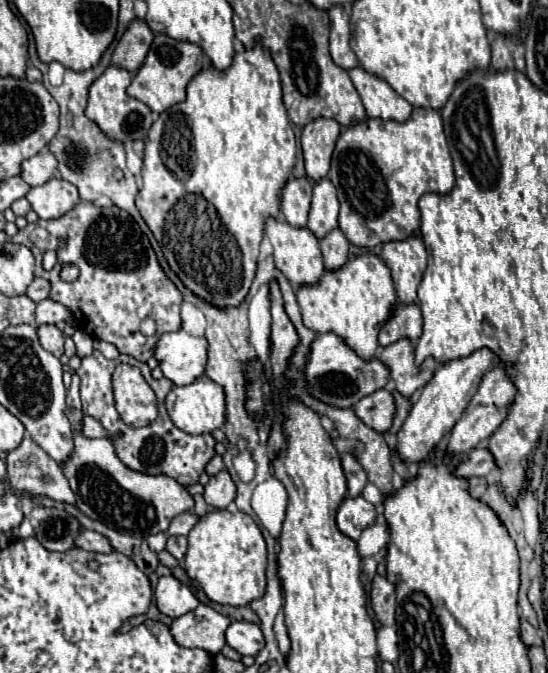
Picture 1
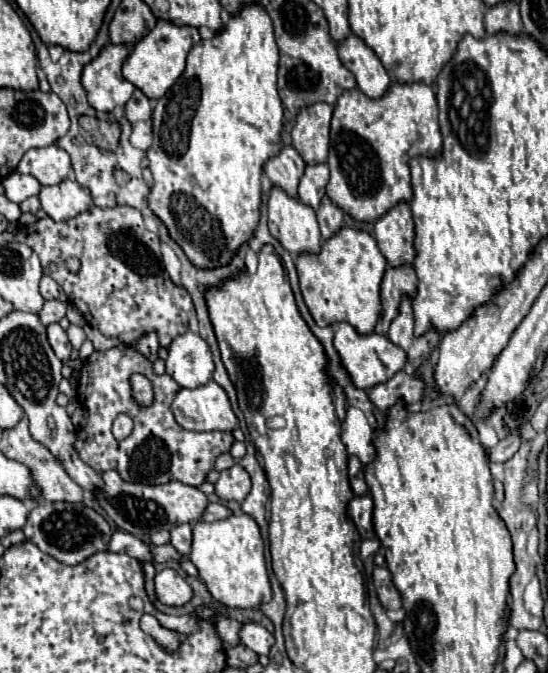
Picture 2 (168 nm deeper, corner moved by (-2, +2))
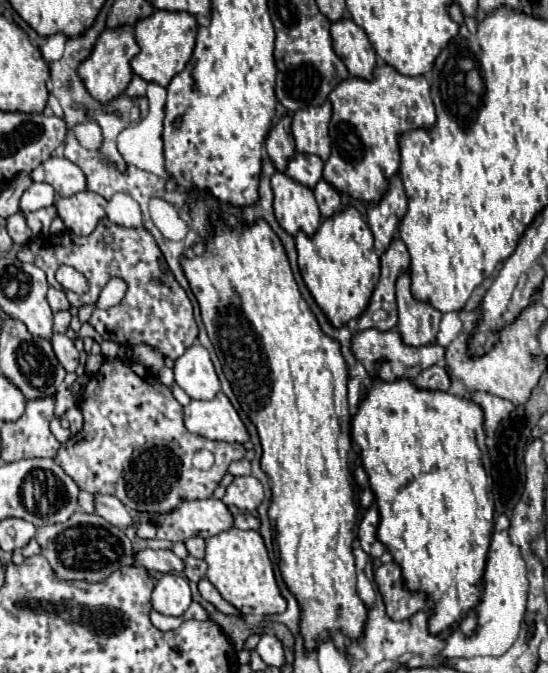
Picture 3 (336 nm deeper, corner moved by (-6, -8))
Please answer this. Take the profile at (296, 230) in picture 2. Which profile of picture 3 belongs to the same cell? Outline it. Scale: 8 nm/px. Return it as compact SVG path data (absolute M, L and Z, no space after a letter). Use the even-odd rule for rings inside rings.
M275 173L271 177L275 193L275 219L291 237L303 231L313 237L321 225L321 215L313 197L313 191L295 183L285 173Z

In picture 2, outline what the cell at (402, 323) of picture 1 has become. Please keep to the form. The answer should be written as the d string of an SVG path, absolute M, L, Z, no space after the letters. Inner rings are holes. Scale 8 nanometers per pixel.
M399 265L399 267L387 267L383 281L381 281L381 317L375 325L375 333L385 335L389 329L389 323L399 311L399 301L403 295L413 297L417 289L417 277L415 269L411 265Z

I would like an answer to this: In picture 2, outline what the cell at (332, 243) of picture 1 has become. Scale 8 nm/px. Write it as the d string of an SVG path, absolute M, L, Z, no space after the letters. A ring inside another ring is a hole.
M325 195L319 209L317 209L317 221L319 221L319 227L321 227L323 239L329 239L343 225L343 211Z

